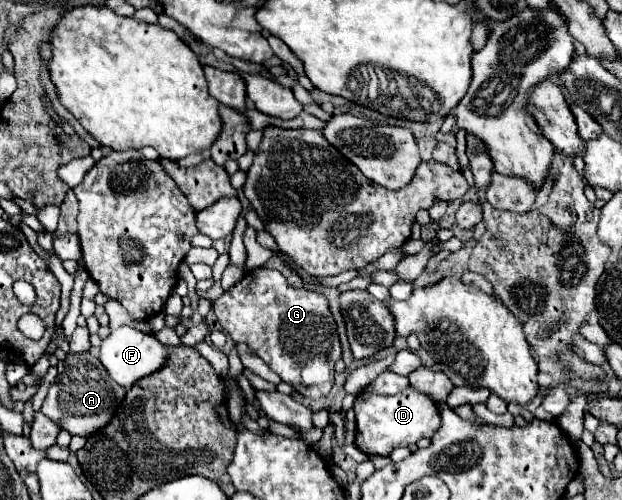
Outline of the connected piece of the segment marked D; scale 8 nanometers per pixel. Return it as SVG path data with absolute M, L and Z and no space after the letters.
M408 385L396 395L378 395L364 391L354 405L356 413L356 447L366 455L388 457L394 447L408 447L422 437L432 437L440 427L440 409L424 393Z

